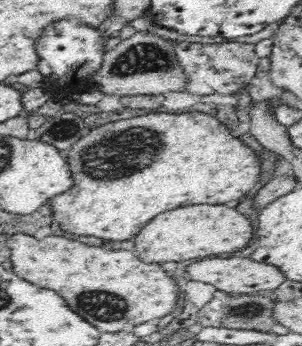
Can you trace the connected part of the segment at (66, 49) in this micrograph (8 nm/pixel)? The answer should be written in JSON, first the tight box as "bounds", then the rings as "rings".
{"bounds":[35,20,108,103],"rings":[[[54,20],[52,24],[44,26],[38,40],[36,40],[36,56],[38,60],[35,66],[42,75],[42,84],[49,99],[66,103],[74,103],[71,97],[73,93],[85,93],[89,91],[92,76],[100,70],[104,62],[104,54],[108,52],[106,39],[102,39],[100,30],[92,28],[90,24],[78,22],[78,20]]]}

